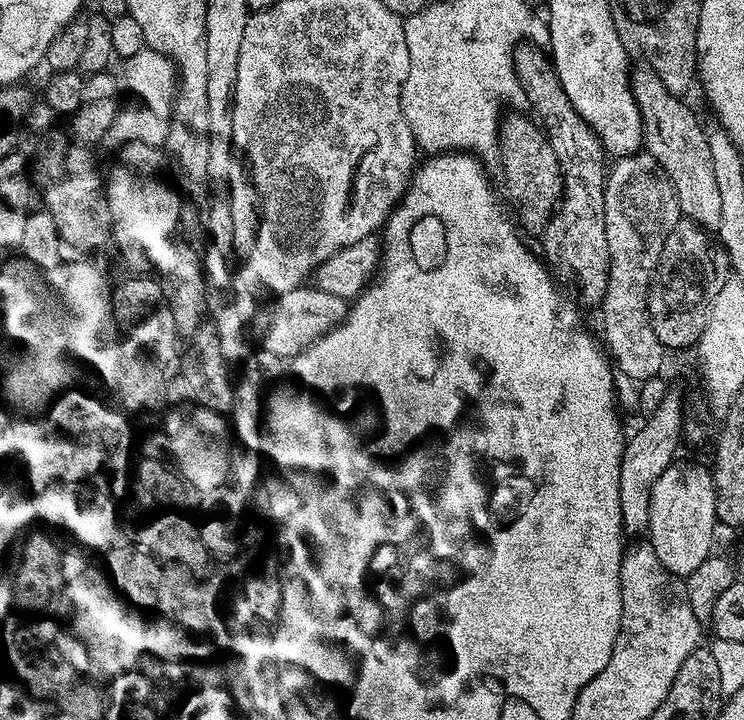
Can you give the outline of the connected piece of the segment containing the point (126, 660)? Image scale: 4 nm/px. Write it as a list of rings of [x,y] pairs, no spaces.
[[[103,571],[84,572],[73,580],[71,577],[58,597],[58,604],[59,607],[64,607],[64,612],[68,615],[68,625],[65,628],[63,625],[57,631],[54,648],[59,659],[68,667],[85,678],[93,676],[96,680],[104,680],[103,682],[111,681],[113,676],[121,676],[123,672],[133,671],[137,667],[140,656],[145,653],[145,617],[140,617],[143,615],[137,609],[113,591]]]

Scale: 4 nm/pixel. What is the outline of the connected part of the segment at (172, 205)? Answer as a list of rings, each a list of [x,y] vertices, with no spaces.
[[[125,144],[119,149],[116,165],[106,172],[106,203],[112,223],[111,243],[132,270],[144,270],[153,263],[158,250],[173,239],[180,222],[180,201],[177,189],[164,181],[160,173],[159,147],[150,144]]]

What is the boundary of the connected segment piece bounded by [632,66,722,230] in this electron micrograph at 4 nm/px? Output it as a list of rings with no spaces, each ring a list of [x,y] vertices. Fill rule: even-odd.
[[[647,66],[632,72],[632,93],[644,122],[644,148],[666,170],[678,194],[681,217],[692,220],[705,230],[716,230],[722,218],[722,197],[718,194],[718,177],[714,174],[714,158],[710,158],[710,142],[706,128],[692,113],[687,99],[670,94],[662,86],[662,78]]]

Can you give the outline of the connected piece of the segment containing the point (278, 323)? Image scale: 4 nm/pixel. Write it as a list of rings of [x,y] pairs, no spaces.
[[[301,286],[283,292],[271,302],[273,304],[268,308],[268,316],[264,310],[257,311],[254,328],[263,348],[285,358],[297,356],[315,340],[337,328],[348,315],[350,307],[349,301],[343,300],[338,294],[326,294],[326,290],[315,286]]]

